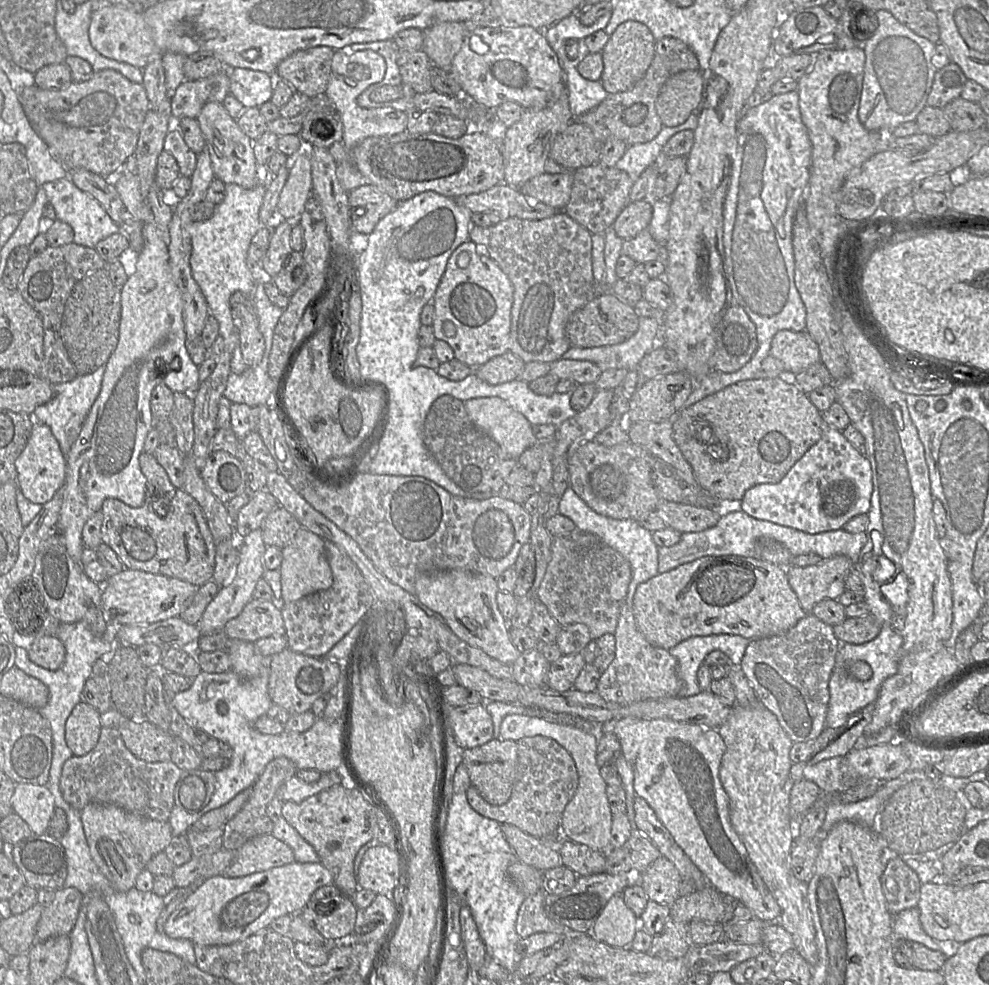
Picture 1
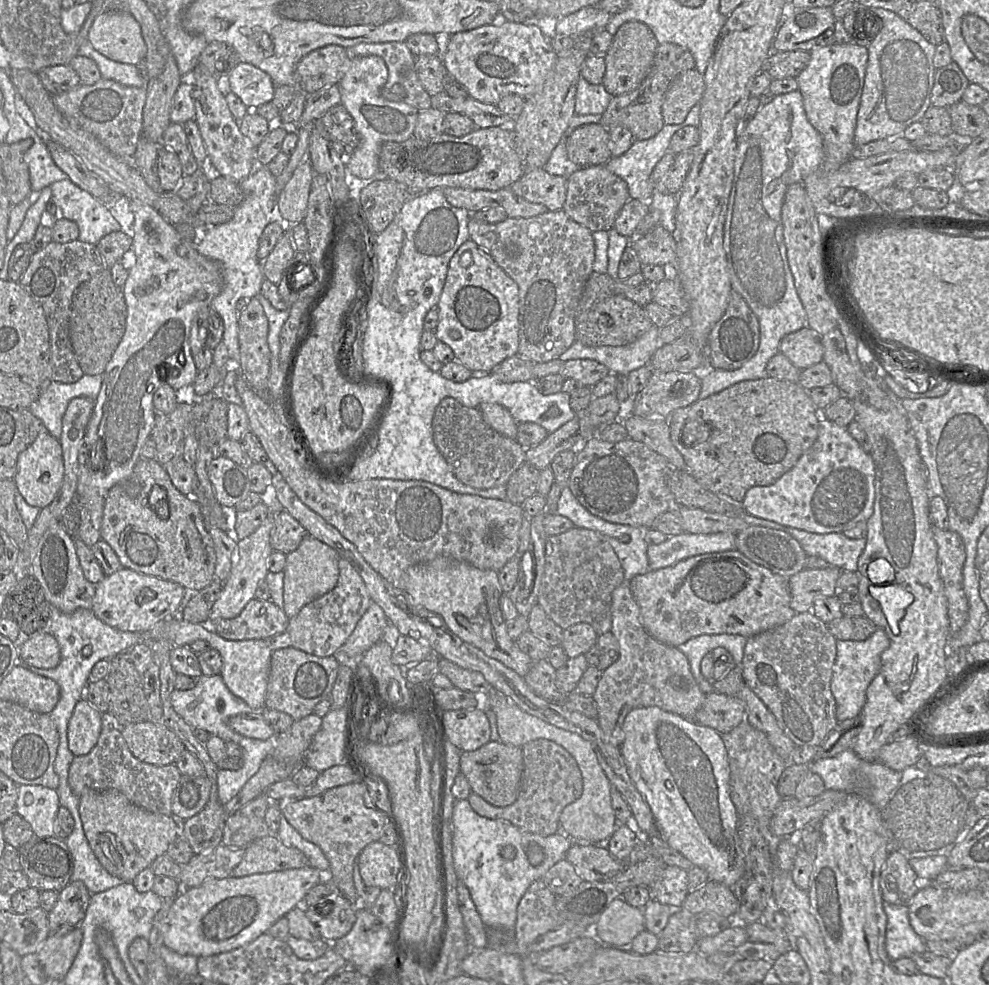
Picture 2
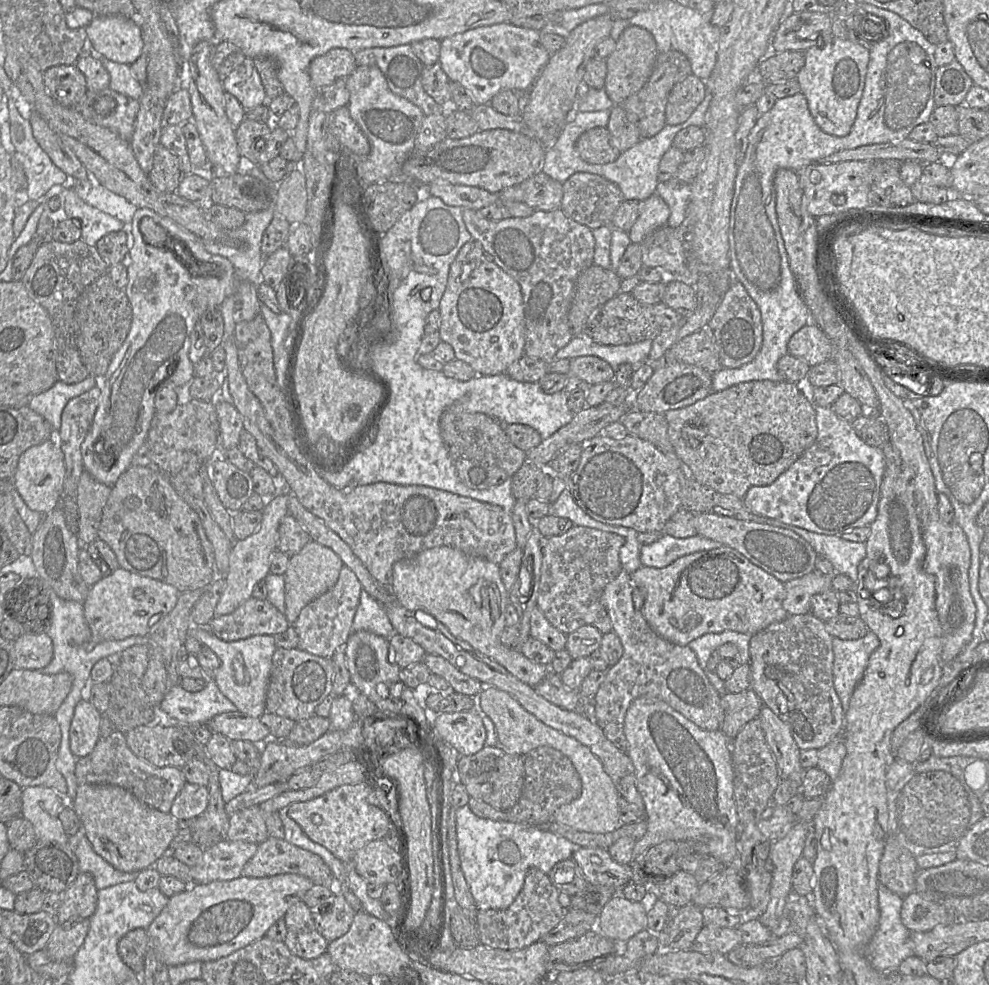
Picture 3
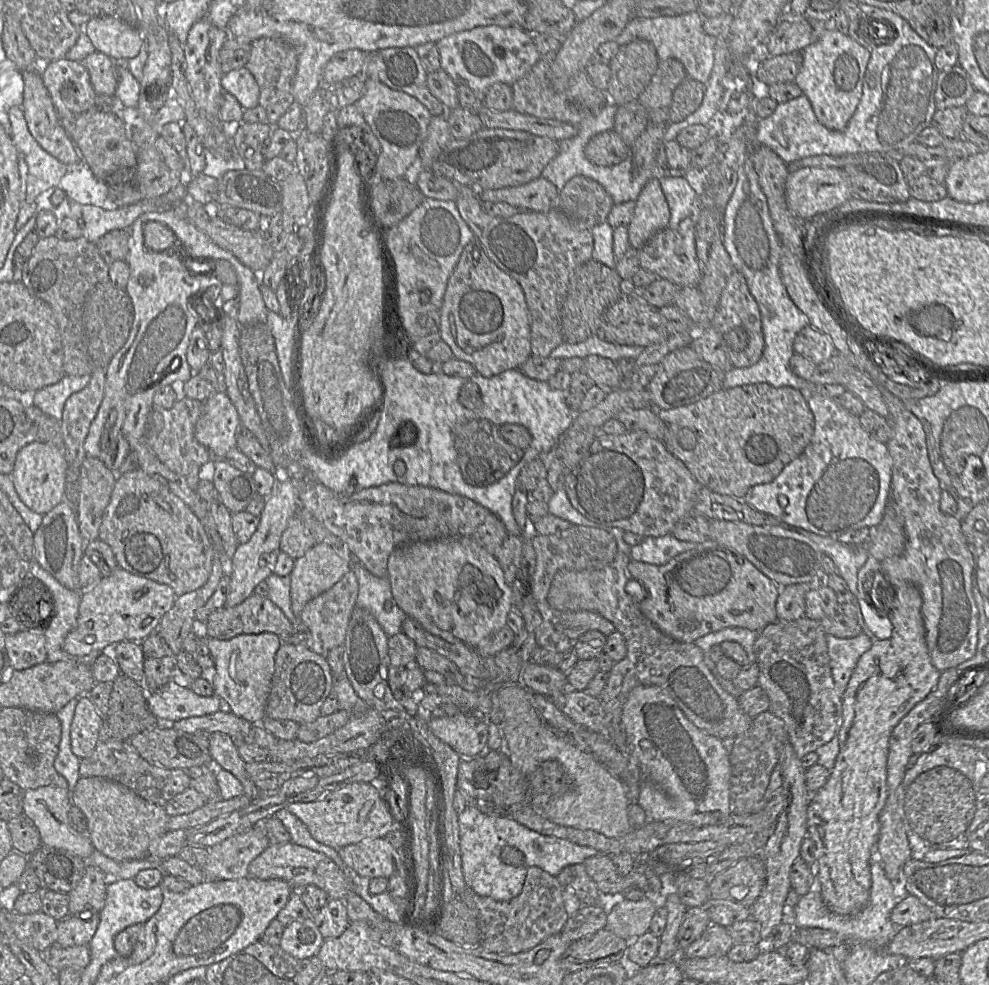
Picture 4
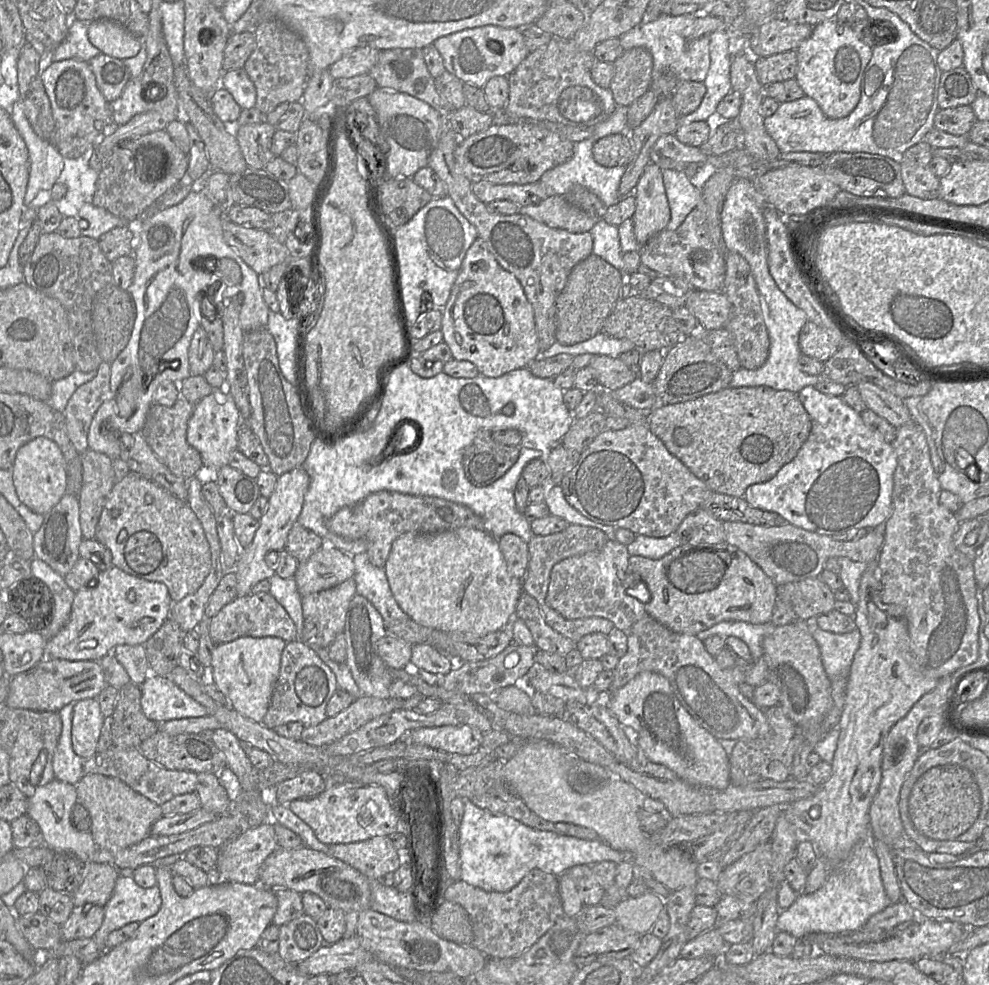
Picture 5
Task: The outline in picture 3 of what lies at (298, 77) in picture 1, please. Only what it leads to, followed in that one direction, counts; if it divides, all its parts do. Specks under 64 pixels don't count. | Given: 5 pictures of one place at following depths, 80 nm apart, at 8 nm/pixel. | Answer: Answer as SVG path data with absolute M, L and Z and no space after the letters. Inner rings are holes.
M334 48L317 56L309 66L309 75L315 88L331 85L337 79L347 78L357 68L355 54L345 48Z

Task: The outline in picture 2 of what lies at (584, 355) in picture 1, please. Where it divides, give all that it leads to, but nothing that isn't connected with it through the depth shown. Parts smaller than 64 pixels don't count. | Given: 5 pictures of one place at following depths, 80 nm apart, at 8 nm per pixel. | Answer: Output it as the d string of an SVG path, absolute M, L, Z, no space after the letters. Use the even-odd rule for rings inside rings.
M653 325L640 338L622 346L591 347L575 341L559 360L591 359L605 365L611 374L628 375L631 371L649 365L655 351L659 348L659 331Z

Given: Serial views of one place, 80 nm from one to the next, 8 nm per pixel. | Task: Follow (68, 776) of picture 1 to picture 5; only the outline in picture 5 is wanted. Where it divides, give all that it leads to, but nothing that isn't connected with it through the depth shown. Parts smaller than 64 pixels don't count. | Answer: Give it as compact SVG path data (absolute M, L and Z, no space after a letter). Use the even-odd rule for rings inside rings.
M113 744L105 751L96 751L92 757L86 759L83 763L83 772L117 778L160 806L175 796L196 792L198 780L198 774L195 772L169 770L158 765L147 759L139 748L121 748Z

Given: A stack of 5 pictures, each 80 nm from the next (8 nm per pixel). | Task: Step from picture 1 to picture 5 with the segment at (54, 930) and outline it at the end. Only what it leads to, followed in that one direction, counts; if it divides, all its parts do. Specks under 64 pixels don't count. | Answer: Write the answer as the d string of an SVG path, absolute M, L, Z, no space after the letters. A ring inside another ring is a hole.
M87 862L87 872L79 888L73 893L74 907L88 903L105 907L121 871L109 863Z

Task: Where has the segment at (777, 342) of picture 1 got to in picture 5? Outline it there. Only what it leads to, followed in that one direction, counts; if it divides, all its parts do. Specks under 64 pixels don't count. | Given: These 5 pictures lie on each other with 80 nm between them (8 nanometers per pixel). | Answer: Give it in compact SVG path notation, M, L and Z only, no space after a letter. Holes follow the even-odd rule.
M808 321L799 335L799 347L803 355L825 363L838 350L828 332L812 321Z

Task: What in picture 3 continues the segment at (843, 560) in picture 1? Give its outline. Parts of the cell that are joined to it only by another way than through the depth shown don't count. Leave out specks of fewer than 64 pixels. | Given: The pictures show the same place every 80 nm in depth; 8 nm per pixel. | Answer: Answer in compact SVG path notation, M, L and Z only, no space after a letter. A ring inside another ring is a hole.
M813 571L785 584L783 608L789 616L810 612L811 598L814 595L831 590L833 575L824 575Z

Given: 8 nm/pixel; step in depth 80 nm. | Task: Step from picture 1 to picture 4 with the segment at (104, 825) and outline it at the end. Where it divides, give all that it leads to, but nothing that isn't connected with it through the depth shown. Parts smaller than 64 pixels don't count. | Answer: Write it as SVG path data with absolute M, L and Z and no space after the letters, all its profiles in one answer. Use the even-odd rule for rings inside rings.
M80 777L71 791L71 802L87 817L88 835L94 848L116 861L146 858L151 843L168 831L170 816L164 807L148 802L126 786L102 777Z

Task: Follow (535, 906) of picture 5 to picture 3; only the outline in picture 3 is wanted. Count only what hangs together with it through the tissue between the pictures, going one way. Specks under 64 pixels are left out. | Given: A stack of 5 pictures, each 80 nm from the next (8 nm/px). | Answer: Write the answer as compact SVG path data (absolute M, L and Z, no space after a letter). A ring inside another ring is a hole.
M530 868L524 884L512 904L503 910L478 909L475 923L481 944L502 950L520 950L544 937L565 914L559 902L559 891L551 884L547 874Z

